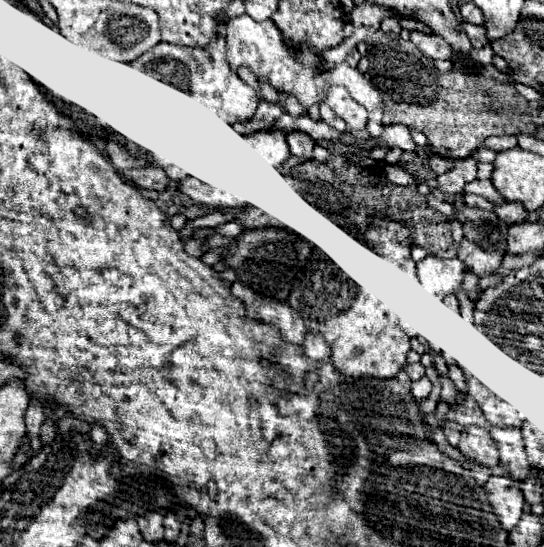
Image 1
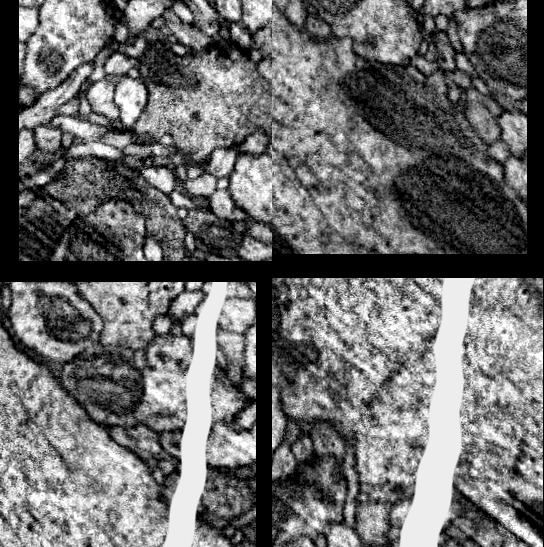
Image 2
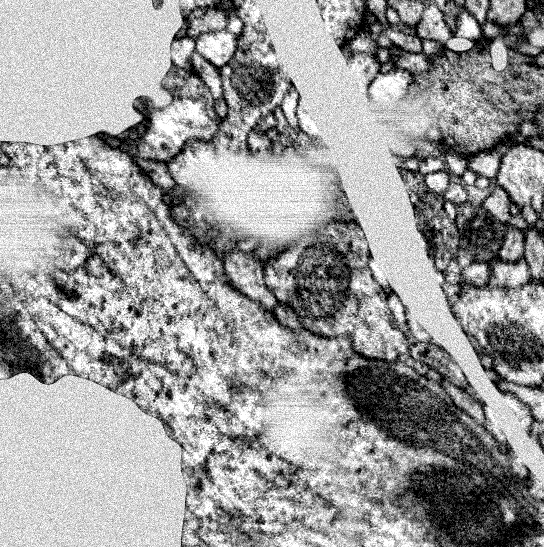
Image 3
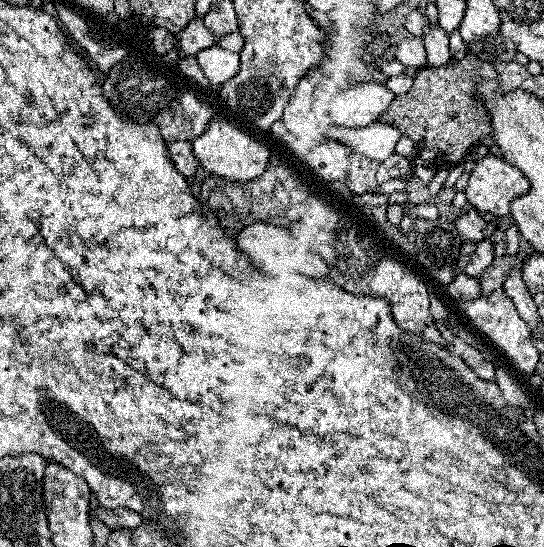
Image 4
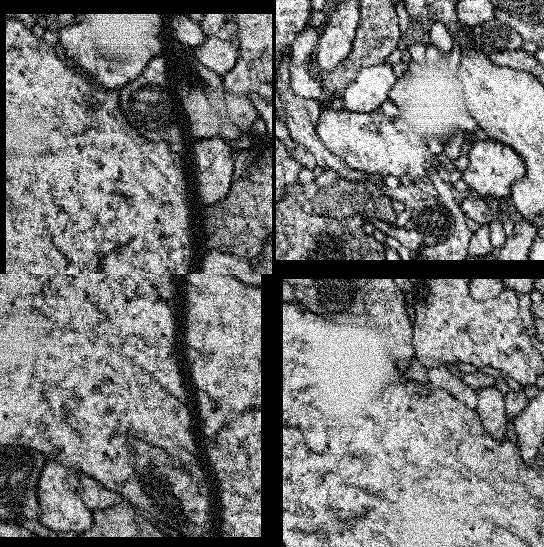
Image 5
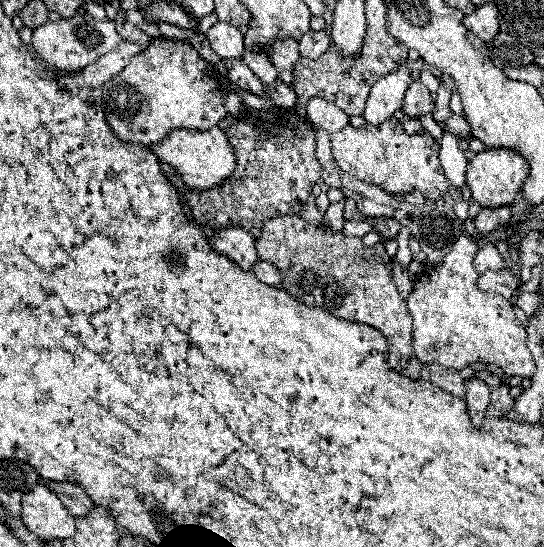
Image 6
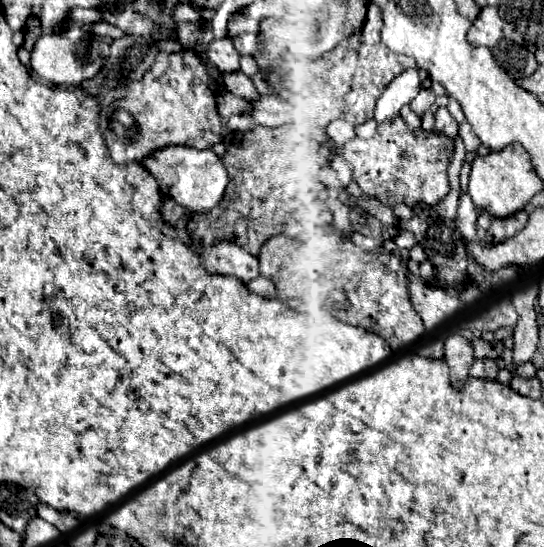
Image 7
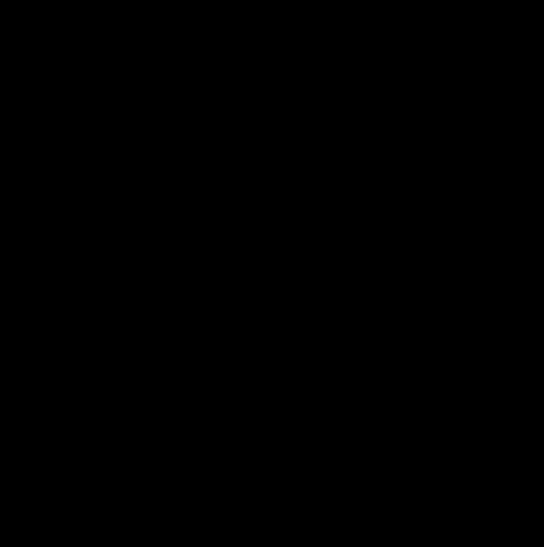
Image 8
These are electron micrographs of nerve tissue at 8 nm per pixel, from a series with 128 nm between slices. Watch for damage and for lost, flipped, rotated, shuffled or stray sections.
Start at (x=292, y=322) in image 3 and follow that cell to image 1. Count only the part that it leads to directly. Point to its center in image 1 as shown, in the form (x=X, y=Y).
(x=316, y=348)

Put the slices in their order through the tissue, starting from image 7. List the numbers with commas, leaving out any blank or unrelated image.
7, 6, 5, 4, 3, 2, 1

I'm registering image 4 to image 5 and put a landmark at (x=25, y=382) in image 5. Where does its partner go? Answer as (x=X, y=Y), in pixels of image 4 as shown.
(x=29, y=395)

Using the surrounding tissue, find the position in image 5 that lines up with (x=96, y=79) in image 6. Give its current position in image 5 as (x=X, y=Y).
(x=119, y=90)

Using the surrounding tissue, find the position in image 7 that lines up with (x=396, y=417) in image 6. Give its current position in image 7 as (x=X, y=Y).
(x=386, y=388)

